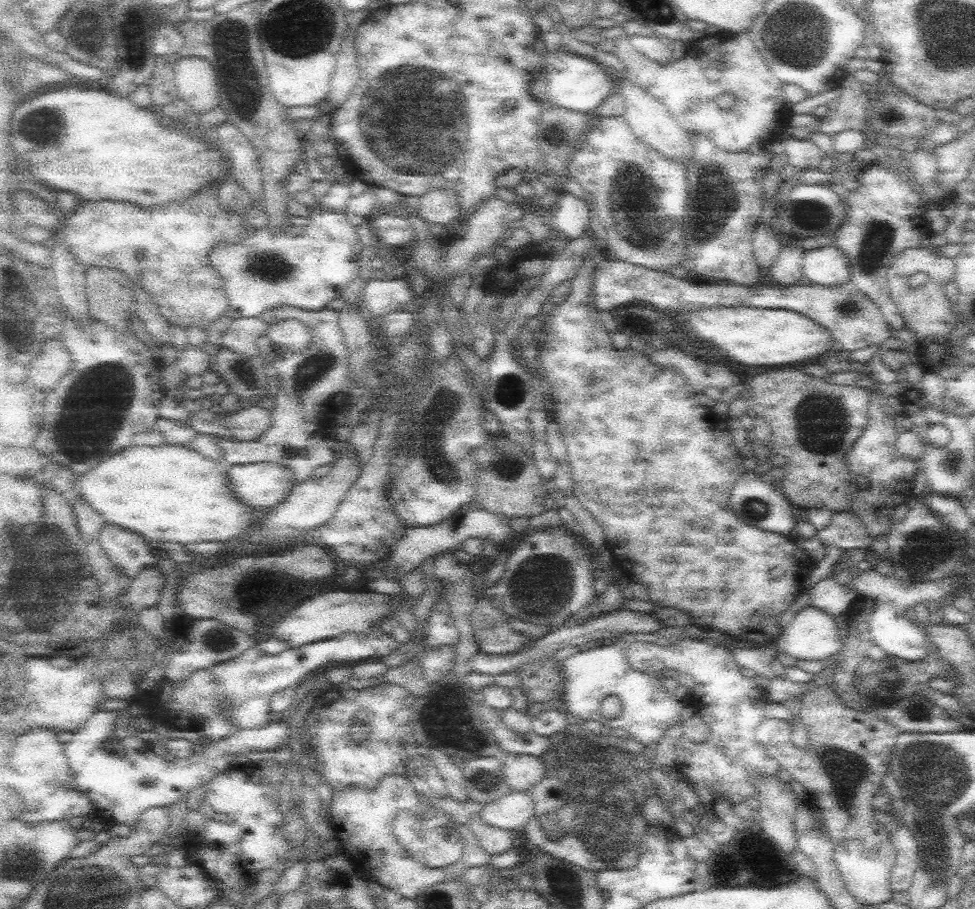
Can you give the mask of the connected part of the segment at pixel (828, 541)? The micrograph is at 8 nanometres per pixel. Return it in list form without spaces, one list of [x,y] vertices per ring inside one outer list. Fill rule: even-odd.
[[[852,511],[834,513],[834,518],[828,526],[818,530],[816,535],[823,546],[838,546],[844,552],[852,549],[868,549],[873,540],[866,523]]]

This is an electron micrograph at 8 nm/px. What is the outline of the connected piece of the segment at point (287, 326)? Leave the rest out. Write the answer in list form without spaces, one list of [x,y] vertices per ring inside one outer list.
[[[295,318],[268,325],[265,335],[272,340],[276,351],[285,354],[304,351],[312,339],[312,332],[308,325]]]

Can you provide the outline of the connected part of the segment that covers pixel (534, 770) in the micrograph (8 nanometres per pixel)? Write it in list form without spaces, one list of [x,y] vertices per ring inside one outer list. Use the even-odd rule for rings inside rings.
[[[506,752],[501,757],[504,764],[504,778],[512,791],[531,790],[536,783],[544,779],[546,766],[538,756]]]

